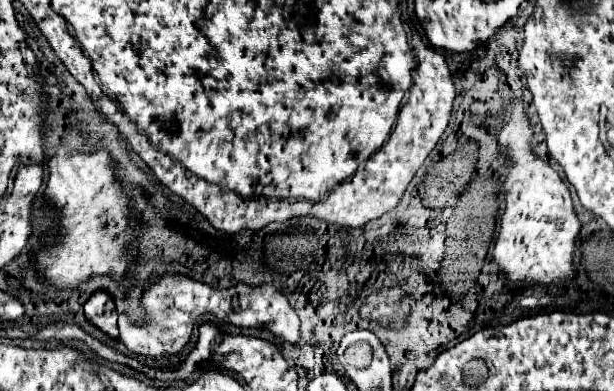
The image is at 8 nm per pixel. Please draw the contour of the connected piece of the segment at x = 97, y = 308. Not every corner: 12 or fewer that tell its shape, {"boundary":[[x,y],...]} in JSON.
{"boundary":[[105,291],[83,305],[91,325],[119,339],[115,303]]}

